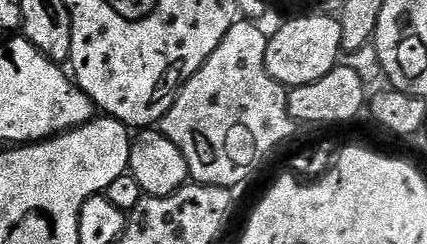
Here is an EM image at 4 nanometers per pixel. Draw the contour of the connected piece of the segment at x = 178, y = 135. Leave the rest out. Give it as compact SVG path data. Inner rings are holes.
M239 20L235 22L232 28L228 28L228 36L224 36L220 40L216 52L212 52L212 56L208 56L206 63L187 80L182 91L178 93L178 99L174 101L172 108L166 113L164 119L164 133L166 137L172 140L172 144L176 144L176 148L182 150L184 160L190 169L190 178L199 186L225 186L227 188L235 188L234 186L240 185L245 178L252 177L254 169L256 169L281 142L288 141L290 133L296 129L296 123L288 112L288 100L286 99L288 93L287 87L281 86L266 70L267 41L267 31L262 31L261 28L258 27L258 24L255 24L253 21Z

